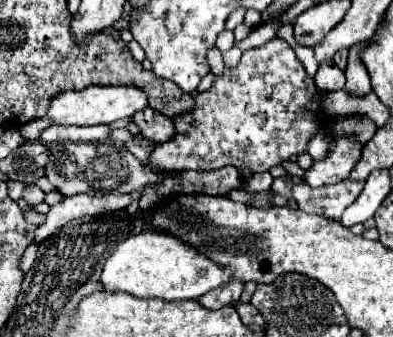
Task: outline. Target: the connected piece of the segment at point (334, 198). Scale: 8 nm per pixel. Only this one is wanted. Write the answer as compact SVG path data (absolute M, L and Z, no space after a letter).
M343 180L333 186L311 188L303 182L293 184L293 198L297 200L299 208L307 214L319 214L333 220L341 220L343 210L357 200L363 190L363 182L357 180Z

